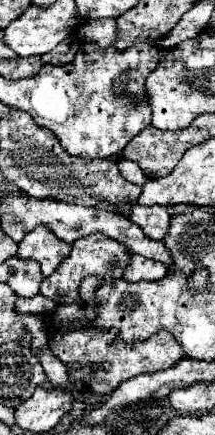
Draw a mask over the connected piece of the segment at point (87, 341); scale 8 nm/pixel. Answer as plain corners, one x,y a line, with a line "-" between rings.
73,330
67,334
51,334
49,336
49,348
51,352
65,364
69,362
107,362
107,366
103,366
103,370
99,370
99,374
95,374
95,378
91,378
91,390
95,394
111,394
111,390
127,380
133,378
133,374
143,374
143,372
151,372
151,370
163,370
165,366
175,364
179,358
183,358
183,348
179,346
179,342
175,342
175,338
171,338
171,334
167,334
165,330
161,330
161,334
153,334
151,338
147,338
147,342
133,342
131,346
119,346
119,342
115,342
115,334
111,334
111,330

